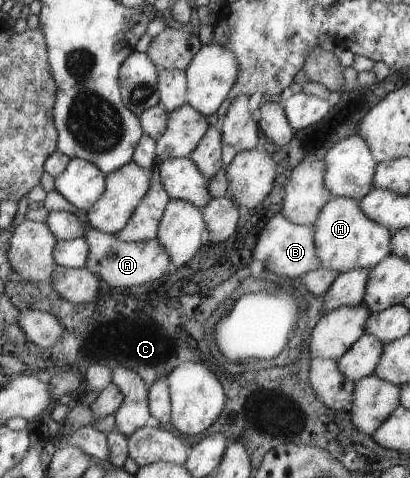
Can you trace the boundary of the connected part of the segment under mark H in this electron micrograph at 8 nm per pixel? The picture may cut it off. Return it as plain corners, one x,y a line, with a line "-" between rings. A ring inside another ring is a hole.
332,197
323,206
318,220
313,224
316,248
322,264
320,267
347,273
354,269
372,269
391,253
394,233
390,228
363,213
360,202
346,197

